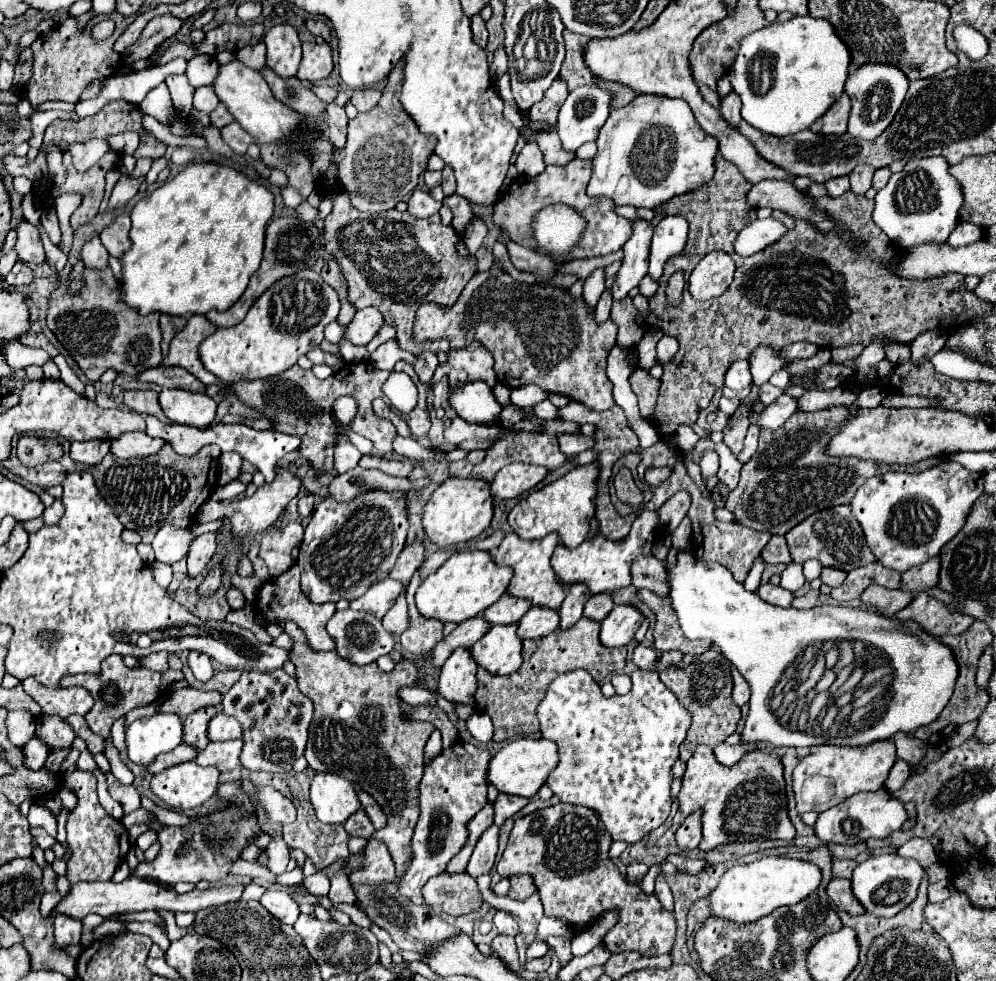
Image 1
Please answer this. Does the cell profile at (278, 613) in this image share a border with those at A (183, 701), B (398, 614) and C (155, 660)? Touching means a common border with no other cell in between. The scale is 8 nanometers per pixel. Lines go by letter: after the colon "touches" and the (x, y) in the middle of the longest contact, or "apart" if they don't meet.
A: apart
B: apart
C: apart

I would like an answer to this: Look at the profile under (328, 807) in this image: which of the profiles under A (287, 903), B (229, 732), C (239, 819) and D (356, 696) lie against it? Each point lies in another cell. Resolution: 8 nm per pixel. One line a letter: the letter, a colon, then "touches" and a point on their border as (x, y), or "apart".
A: apart
B: apart
C: apart
D: touches (338, 775)

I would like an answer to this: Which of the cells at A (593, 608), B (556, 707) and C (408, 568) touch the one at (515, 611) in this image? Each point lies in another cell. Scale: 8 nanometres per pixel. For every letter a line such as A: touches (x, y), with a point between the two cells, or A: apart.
A: apart
B: apart
C: apart

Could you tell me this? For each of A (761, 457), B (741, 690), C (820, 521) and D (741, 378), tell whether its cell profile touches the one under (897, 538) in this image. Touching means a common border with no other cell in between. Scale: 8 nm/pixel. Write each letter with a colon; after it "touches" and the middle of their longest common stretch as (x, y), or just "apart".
A: touches (861, 485)
B: apart
C: touches (862, 532)
D: apart

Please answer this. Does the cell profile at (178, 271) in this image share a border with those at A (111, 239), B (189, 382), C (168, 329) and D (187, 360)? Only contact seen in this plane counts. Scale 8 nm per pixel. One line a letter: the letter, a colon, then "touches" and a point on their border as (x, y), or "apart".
A: touches (128, 236)
B: apart
C: touches (174, 315)
D: touches (196, 314)

